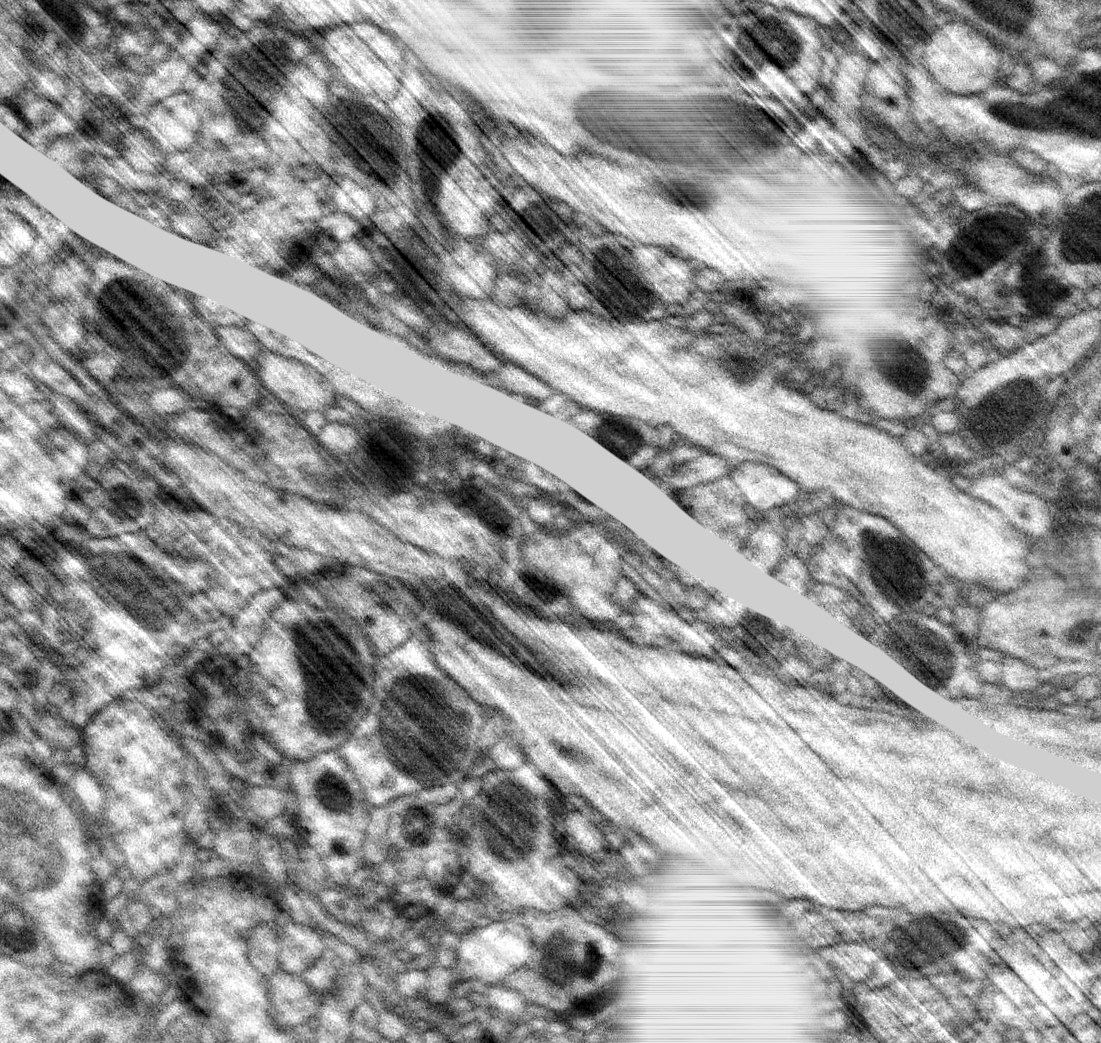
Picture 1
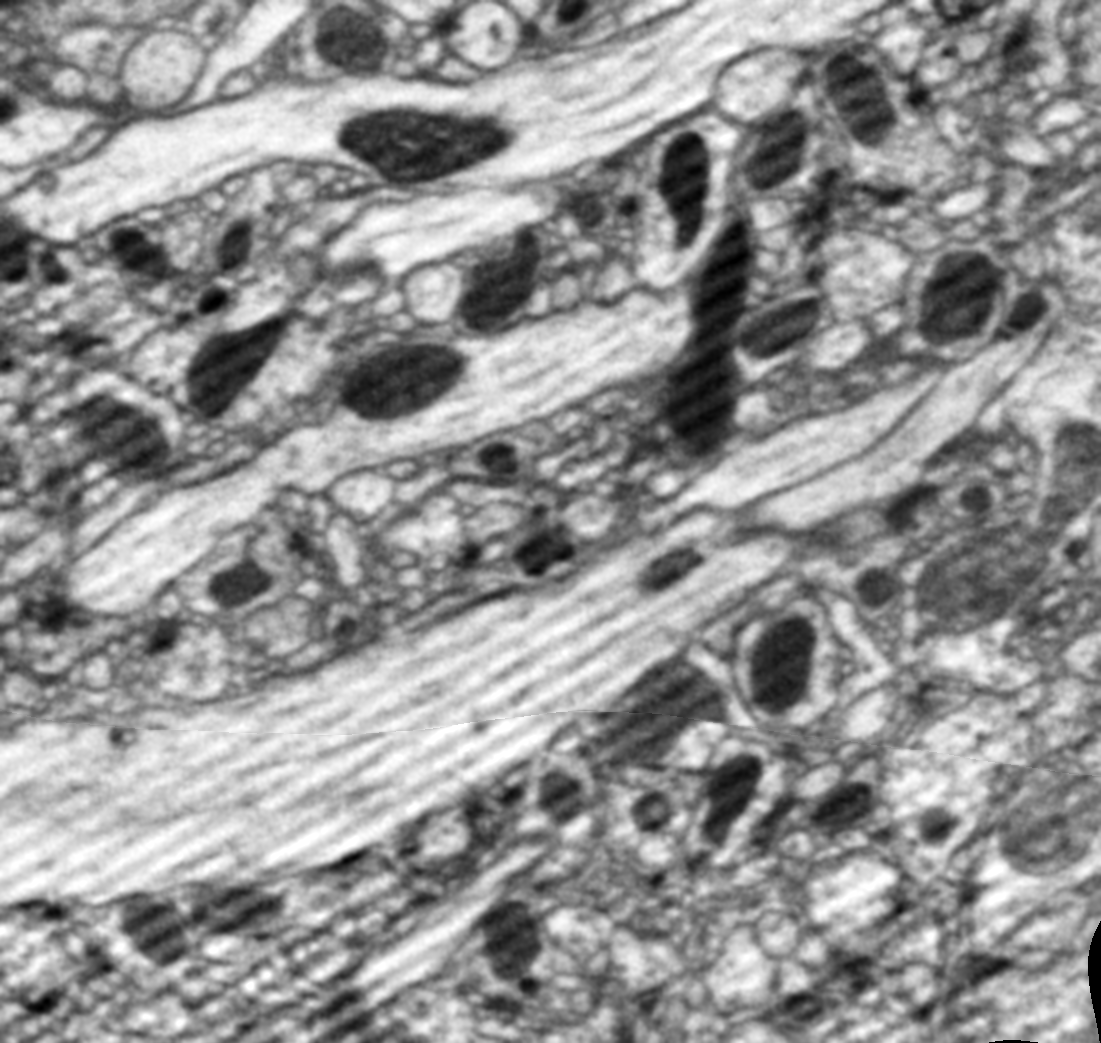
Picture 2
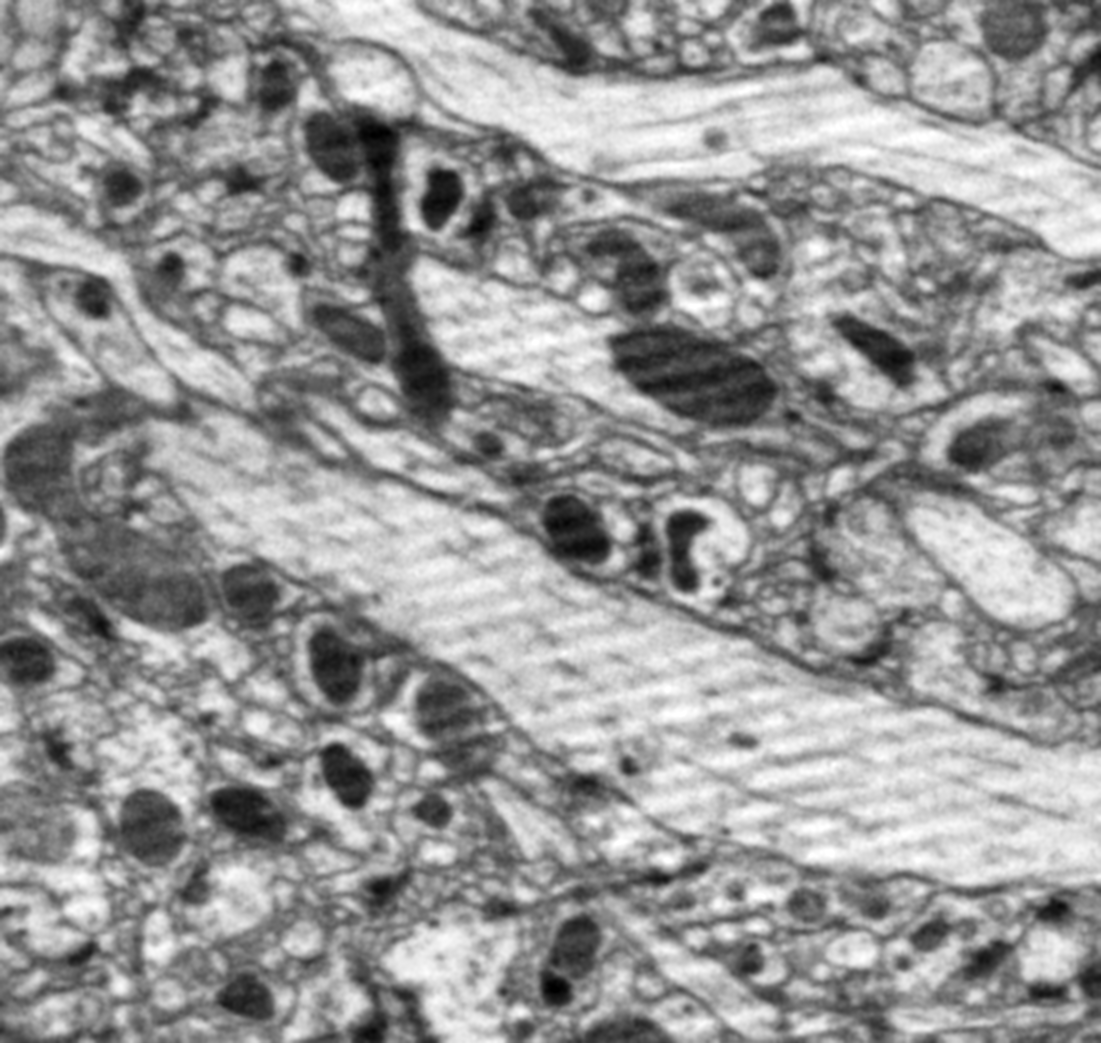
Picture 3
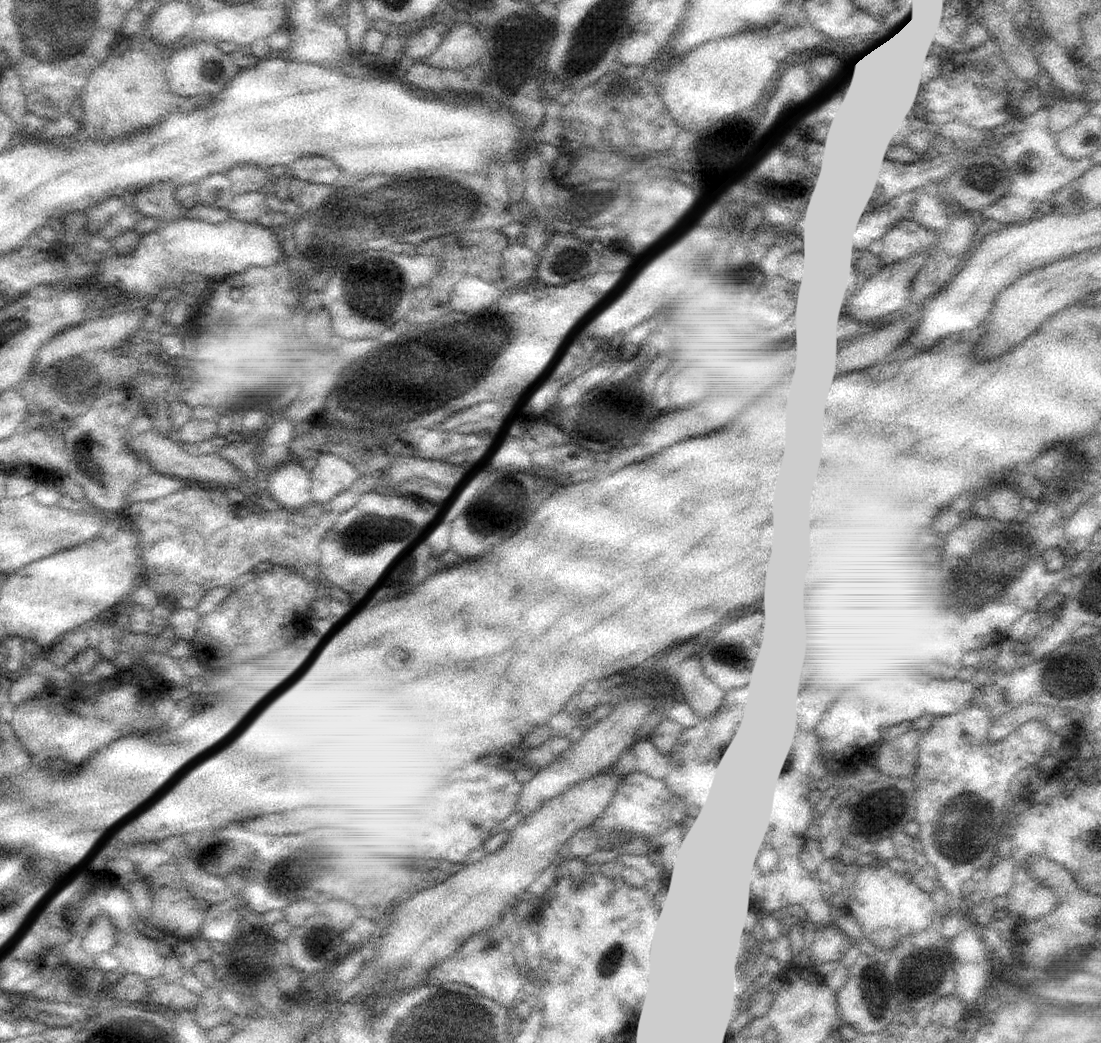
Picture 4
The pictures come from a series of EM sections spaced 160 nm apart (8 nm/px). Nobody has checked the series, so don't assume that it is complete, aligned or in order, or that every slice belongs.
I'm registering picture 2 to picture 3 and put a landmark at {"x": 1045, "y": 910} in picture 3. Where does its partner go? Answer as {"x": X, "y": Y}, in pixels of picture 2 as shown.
{"x": 39, "y": 909}

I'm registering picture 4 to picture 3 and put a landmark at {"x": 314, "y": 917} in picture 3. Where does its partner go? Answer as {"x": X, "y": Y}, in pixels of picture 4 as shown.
{"x": 814, "y": 920}

